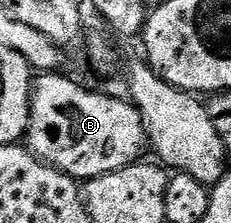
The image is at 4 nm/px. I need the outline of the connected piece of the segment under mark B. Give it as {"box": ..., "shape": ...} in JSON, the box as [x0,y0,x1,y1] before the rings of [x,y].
{"box":[25,71,148,179],"shape":[[[47,71],[36,76],[31,91],[31,118],[27,124],[25,147],[39,161],[60,169],[76,179],[86,179],[97,175],[109,175],[125,167],[136,164],[148,148],[147,132],[138,109],[130,100],[110,97],[107,93],[90,93],[83,85],[62,77],[62,72]]]}

